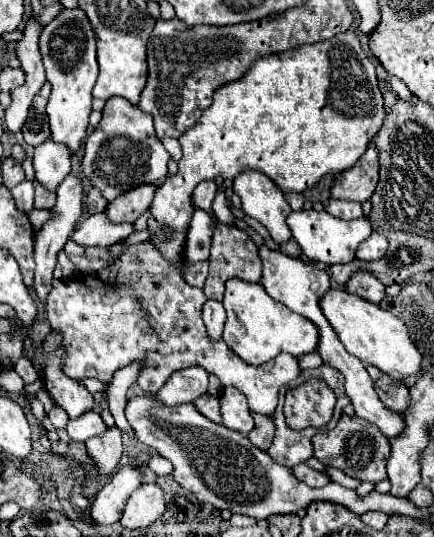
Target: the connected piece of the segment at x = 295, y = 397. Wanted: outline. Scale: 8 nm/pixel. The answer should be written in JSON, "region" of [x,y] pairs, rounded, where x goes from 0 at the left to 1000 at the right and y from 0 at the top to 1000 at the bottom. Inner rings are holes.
{"region":[[[712,706],[657,736],[654,773],[666,795],[703,799],[735,795],[763,780],[772,762],[772,736],[740,706]]]}

